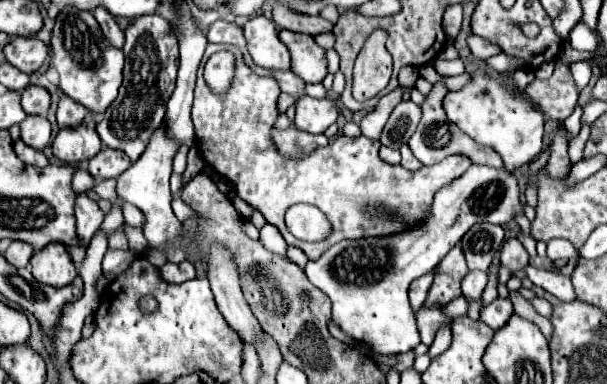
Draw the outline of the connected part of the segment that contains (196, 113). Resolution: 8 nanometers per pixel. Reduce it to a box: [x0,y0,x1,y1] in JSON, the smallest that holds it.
[192,44,472,260]

